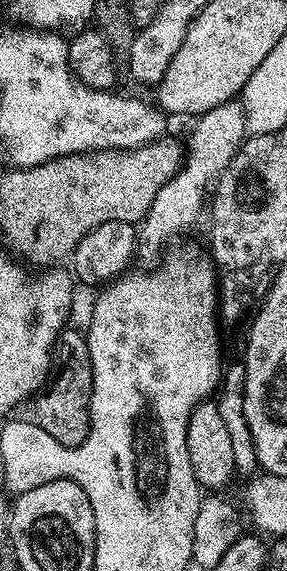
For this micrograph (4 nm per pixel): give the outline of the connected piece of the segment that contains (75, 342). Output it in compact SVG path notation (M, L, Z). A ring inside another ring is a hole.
M71 327L60 330L59 344L64 350L54 357L55 373L50 384L35 398L36 414L34 420L43 436L65 449L77 449L88 437L92 427L90 402L92 400L92 364L88 350L88 338ZM60 368L60 370L58 370ZM52 385L52 386L51 386Z

